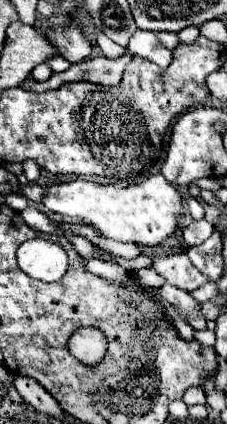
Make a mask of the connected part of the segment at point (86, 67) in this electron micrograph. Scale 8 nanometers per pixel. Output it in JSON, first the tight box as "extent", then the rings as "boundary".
{"extent":[22,53,132,91],"boundary":[[[126,53],[124,57],[112,61],[106,57],[92,57],[88,61],[80,61],[74,63],[70,69],[62,71],[62,73],[52,73],[52,77],[48,81],[42,83],[22,83],[24,89],[32,89],[32,91],[50,91],[50,89],[58,89],[66,83],[74,83],[74,81],[90,81],[90,83],[98,83],[98,85],[118,85],[124,73],[124,67],[128,65],[128,61],[132,59],[132,53]]]}

